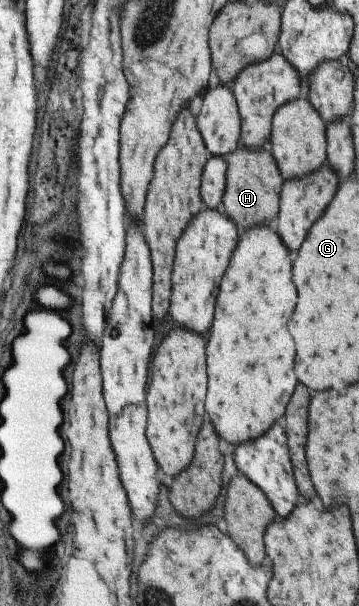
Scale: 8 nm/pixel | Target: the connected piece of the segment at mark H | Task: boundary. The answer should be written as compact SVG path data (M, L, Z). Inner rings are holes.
M239 144L224 161L227 167L220 212L234 223L238 236L242 236L242 232L248 230L248 226L268 224L276 216L281 184L284 180L278 172L272 155L265 148L260 151L249 151Z

